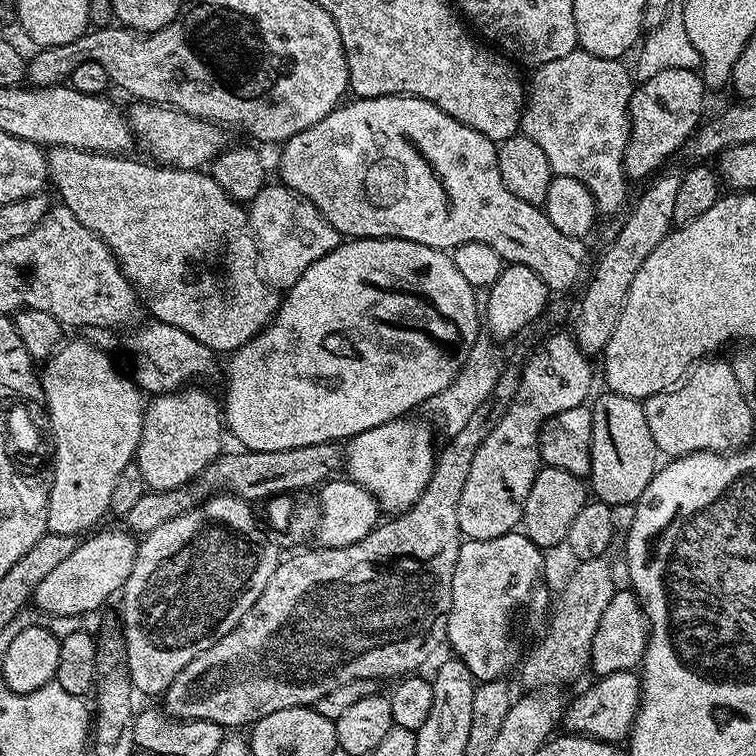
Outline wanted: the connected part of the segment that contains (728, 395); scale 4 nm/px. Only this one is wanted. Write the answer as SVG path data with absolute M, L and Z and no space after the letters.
M705 358L693 364L681 383L643 401L657 453L665 452L668 458L691 452L727 454L745 447L753 439L754 409L746 402L742 386L738 386L731 363L716 359L720 358Z

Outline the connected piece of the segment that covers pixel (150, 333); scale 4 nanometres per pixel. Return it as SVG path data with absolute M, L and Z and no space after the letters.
M155 318L141 328L133 327L124 340L124 348L132 355L131 379L135 380L141 392L159 394L175 392L193 382L204 382L207 376L216 372L217 353L212 352L202 342L190 338L186 330L178 330L178 326L170 326Z

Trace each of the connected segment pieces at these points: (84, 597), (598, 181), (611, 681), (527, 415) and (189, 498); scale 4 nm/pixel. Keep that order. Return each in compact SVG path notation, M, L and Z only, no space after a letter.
M112 528L109 532L95 531L92 534L94 536L89 535L86 538L89 540L83 539L77 543L74 554L70 554L70 558L65 558L47 578L42 578L42 582L38 582L34 604L52 616L84 616L87 612L98 611L100 606L115 592L117 595L123 589L126 578L130 578L130 570L134 570L138 543L137 537L131 531L121 528Z
M583 50L554 58L554 62L546 62L531 73L532 84L530 80L526 88L524 112L520 115L522 135L530 138L530 142L538 142L538 147L542 154L546 154L546 162L550 162L555 175L578 178L578 182L590 190L597 213L604 218L615 217L616 211L629 203L630 181L624 172L624 151L630 131L628 107L634 91L634 76L622 65L620 60L598 58Z
M635 671L615 672L609 676L601 676L593 679L593 684L585 692L577 694L573 700L567 701L564 709L563 727L569 733L577 736L589 736L591 740L604 740L607 744L620 744L627 741L628 734L632 730L632 723L636 717L636 711L640 709L640 678Z
M557 330L545 335L540 349L528 361L523 361L516 397L494 430L486 434L482 446L478 446L466 486L462 486L462 498L458 498L461 537L469 540L498 538L523 521L526 494L530 494L530 486L534 486L534 478L542 467L540 428L554 414L584 404L593 395L593 361L566 333Z
M330 443L273 452L225 451L217 460L210 462L210 466L206 466L201 476L182 487L161 492L145 491L144 496L138 498L138 503L128 511L127 527L133 533L147 534L162 526L162 522L170 522L170 518L178 518L194 510L213 494L231 494L249 502L257 502L267 496L280 496L283 492L300 492L303 488L319 489L321 484L333 479L341 467L342 452L336 448L339 447L335 443Z

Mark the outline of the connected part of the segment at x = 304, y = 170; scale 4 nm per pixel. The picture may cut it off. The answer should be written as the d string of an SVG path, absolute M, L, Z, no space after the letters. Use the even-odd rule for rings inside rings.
M379 96L362 100L359 98L349 99L341 103L340 107L335 108L326 118L319 120L314 126L294 134L290 139L283 141L282 149L284 153L280 156L280 176L279 179L288 188L293 188L298 194L302 194L310 201L316 209L323 214L326 222L338 230L341 237L359 238L361 240L385 240L388 236L395 240L405 240L406 242L418 242L422 246L430 246L441 250L451 250L462 246L468 242L482 242L496 250L501 259L508 264L521 264L530 266L542 282L546 282L549 293L568 294L571 288L579 289L585 283L586 277L590 272L590 260L588 264L588 248L584 245L585 241L581 238L570 238L570 234L562 234L562 230L554 227L554 222L544 213L543 207L522 202L510 190L506 190L506 182L502 182L502 174L498 170L498 158L496 157L497 145L490 138L478 134L470 126L450 118L438 106L426 102L417 96ZM416 148L428 148L424 153L420 153Z

